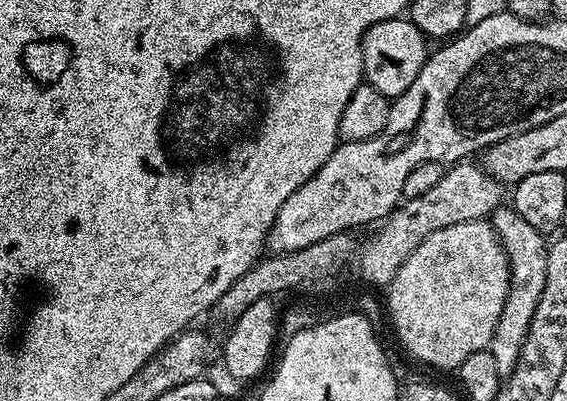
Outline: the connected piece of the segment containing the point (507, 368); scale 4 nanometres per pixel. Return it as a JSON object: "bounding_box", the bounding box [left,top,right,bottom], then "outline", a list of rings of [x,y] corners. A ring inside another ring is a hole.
{"bounding_box":[487,206,549,378],"outline":[[[512,206],[496,208],[491,223],[507,254],[509,293],[507,302],[503,302],[503,314],[499,314],[499,322],[495,326],[495,334],[487,351],[491,354],[491,358],[495,358],[495,366],[501,377],[508,378],[519,362],[519,354],[523,350],[531,318],[535,318],[535,306],[539,306],[539,298],[543,294],[543,282],[547,282],[549,244],[546,233],[535,230],[535,226],[530,226]]]}

